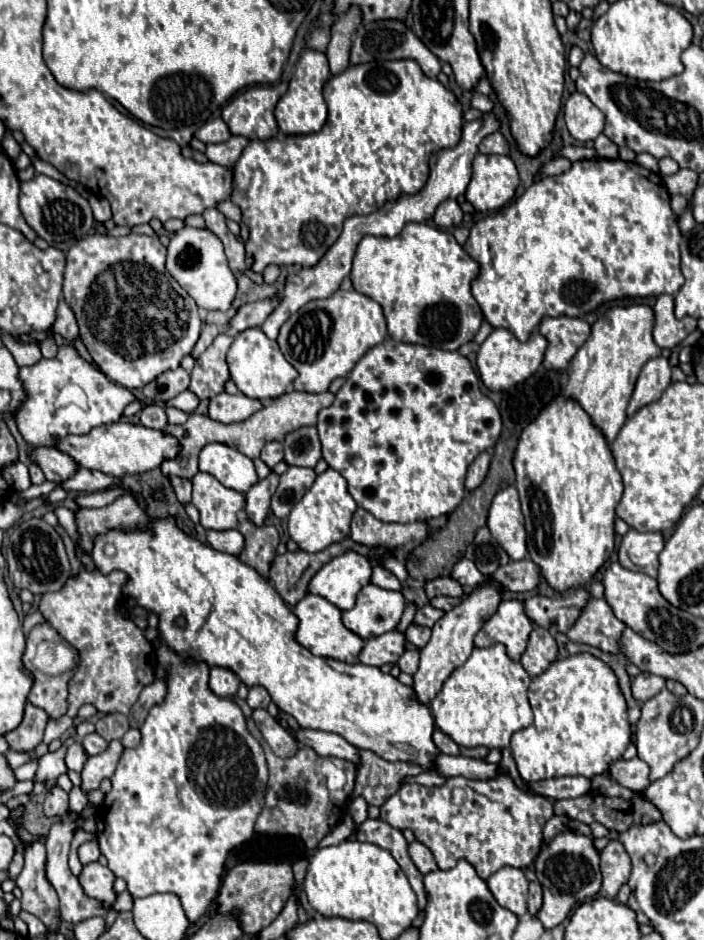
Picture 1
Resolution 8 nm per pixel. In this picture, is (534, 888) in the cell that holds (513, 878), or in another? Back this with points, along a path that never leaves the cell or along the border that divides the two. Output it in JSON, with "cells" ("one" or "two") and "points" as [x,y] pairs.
{"cells":"two","points":[[528,914],[527,895],[529,883]]}

